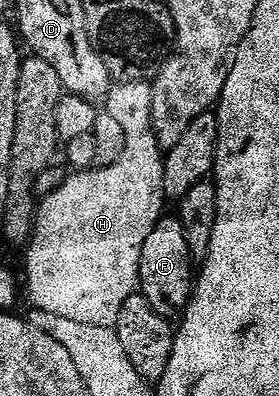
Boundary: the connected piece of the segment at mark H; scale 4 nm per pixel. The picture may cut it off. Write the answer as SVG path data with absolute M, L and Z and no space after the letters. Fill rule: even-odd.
M127 80L124 86L116 85L105 99L106 113L119 120L125 131L125 152L112 166L92 169L81 173L81 184L89 192L78 200L78 205L65 206L65 232L51 234L61 230L49 230L45 224L35 226L34 235L29 243L27 254L27 280L35 306L40 310L57 312L69 320L81 320L85 324L114 327L121 312L121 304L129 300L139 290L139 269L141 252L149 232L164 217L163 202L163 159L164 151L159 145L156 131L153 129L154 92L152 83L147 80ZM63 264L67 264L67 274L63 274Z

